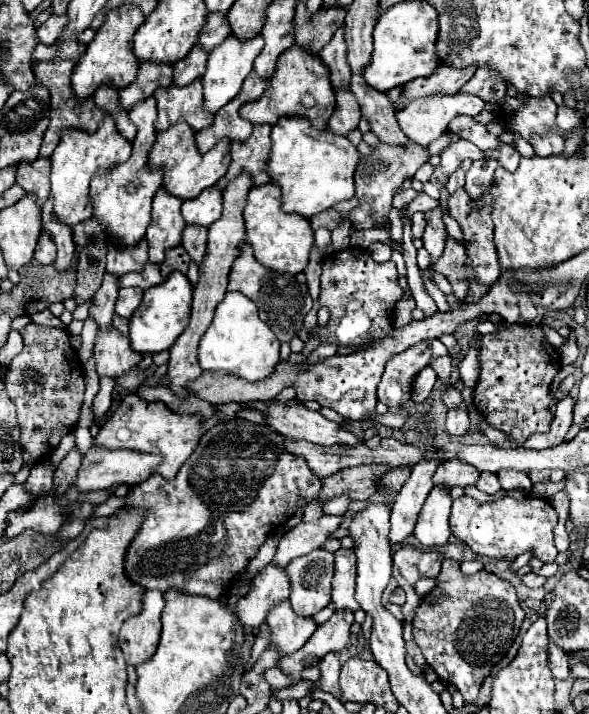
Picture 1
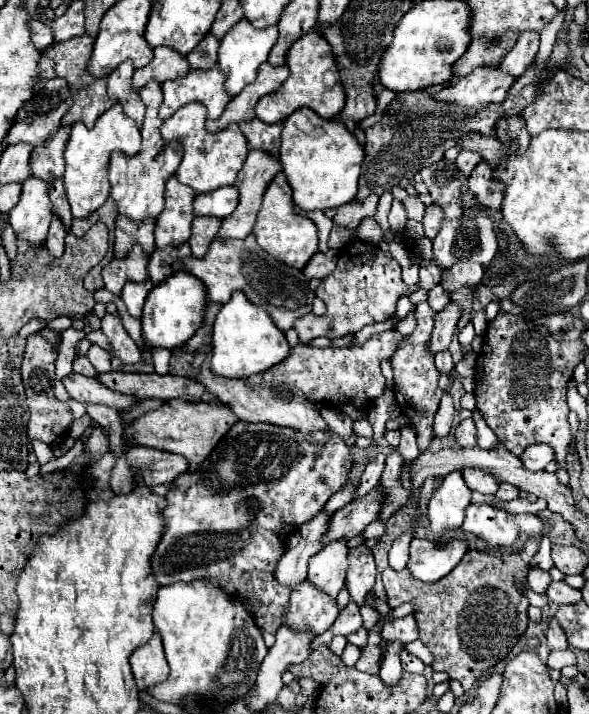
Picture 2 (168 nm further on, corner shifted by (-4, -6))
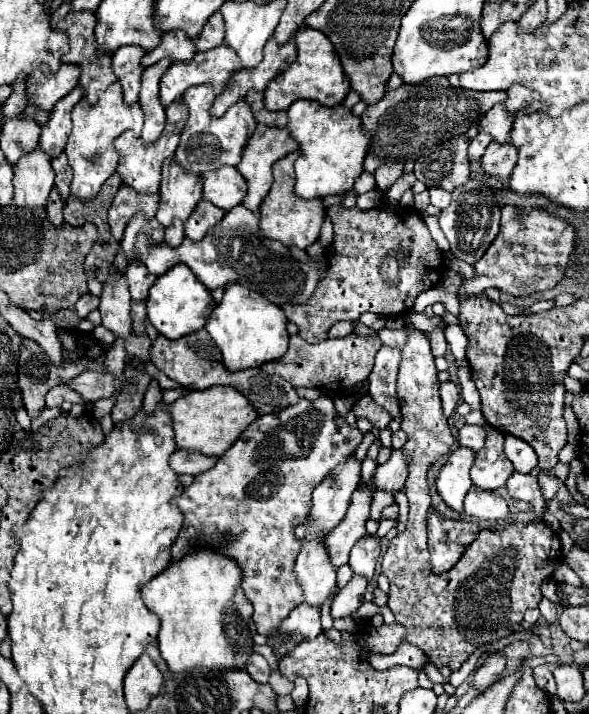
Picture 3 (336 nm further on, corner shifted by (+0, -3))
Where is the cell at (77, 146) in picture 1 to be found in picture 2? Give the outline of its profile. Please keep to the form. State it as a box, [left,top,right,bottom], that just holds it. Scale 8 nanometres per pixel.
[64,103,140,219]

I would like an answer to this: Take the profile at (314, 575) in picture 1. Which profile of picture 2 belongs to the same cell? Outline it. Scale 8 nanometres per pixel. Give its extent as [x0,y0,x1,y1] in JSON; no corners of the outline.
[306,541,346,599]

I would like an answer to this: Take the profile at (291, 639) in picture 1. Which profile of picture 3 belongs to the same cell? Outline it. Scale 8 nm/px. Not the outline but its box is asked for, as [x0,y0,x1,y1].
[296,540,336,606]

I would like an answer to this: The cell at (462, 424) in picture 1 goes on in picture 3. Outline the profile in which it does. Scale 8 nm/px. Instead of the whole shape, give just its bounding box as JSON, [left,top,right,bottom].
[458,426,486,450]

